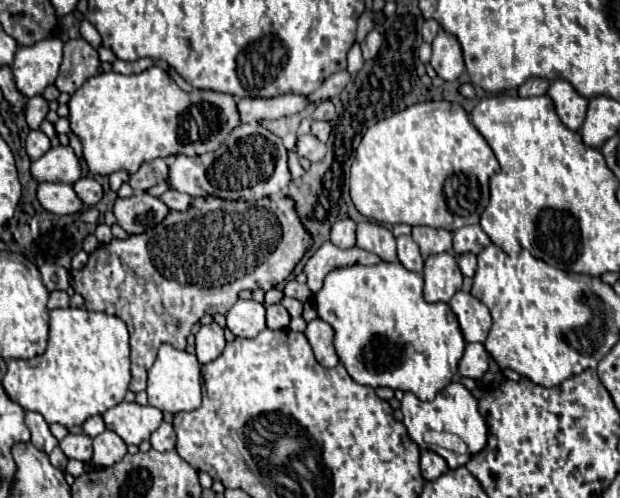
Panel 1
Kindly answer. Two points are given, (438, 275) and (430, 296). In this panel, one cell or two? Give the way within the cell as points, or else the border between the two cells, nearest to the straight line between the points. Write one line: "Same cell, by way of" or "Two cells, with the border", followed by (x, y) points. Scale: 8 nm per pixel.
Same cell, by way of (429, 282)

